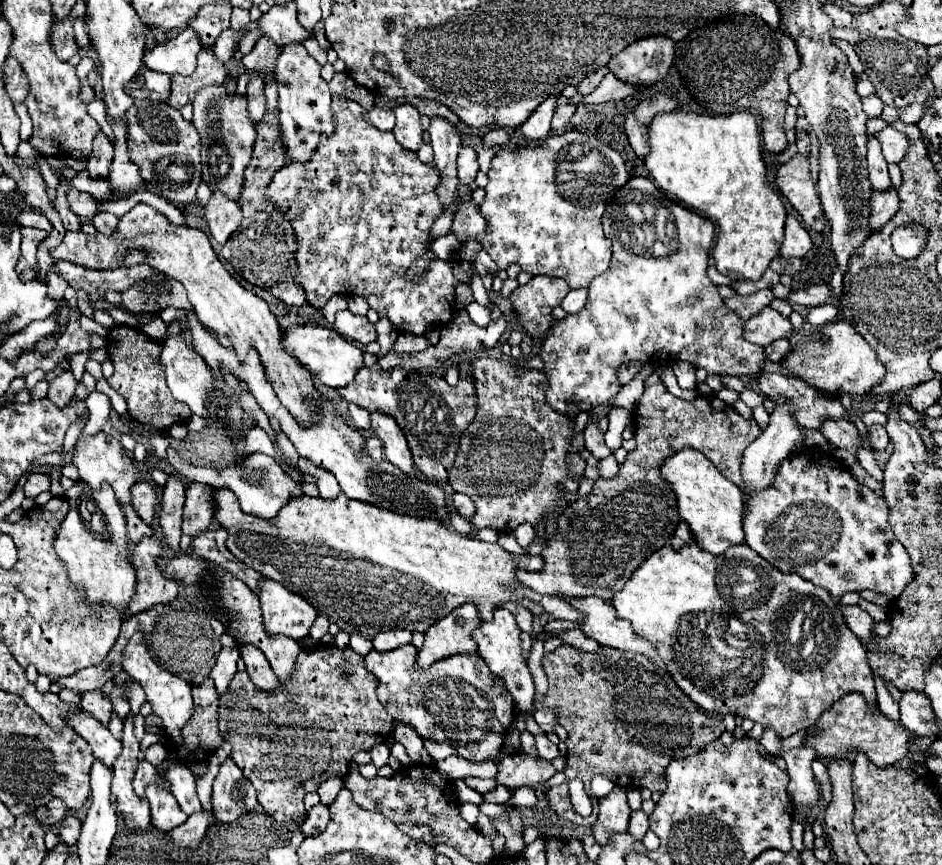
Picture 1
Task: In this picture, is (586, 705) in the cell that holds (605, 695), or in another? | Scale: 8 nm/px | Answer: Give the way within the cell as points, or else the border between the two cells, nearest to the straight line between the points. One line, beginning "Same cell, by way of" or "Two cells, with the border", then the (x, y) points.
Same cell, by way of (605, 704)

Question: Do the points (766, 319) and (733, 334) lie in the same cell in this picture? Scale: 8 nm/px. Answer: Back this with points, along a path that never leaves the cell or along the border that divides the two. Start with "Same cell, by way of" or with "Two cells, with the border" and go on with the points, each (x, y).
Two cells, with the border (744, 321), (743, 338), (745, 340), (748, 340), (749, 342), (752, 342), (753, 344), (758, 344), (759, 346), (763, 347)

